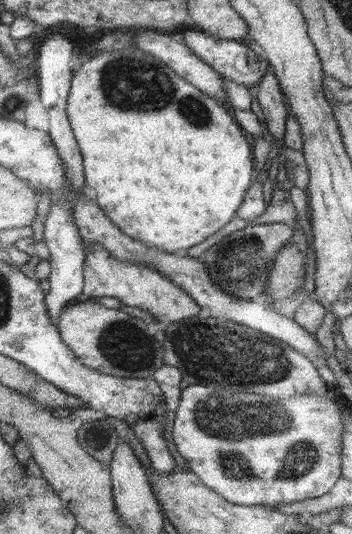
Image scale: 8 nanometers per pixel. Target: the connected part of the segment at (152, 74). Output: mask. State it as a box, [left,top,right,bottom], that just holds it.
[65,47,252,254]

